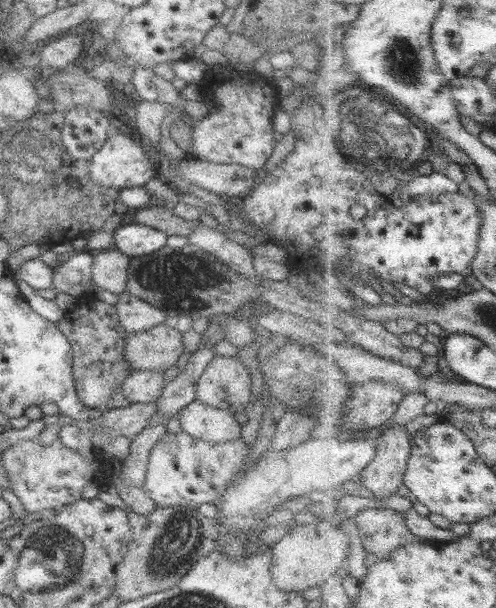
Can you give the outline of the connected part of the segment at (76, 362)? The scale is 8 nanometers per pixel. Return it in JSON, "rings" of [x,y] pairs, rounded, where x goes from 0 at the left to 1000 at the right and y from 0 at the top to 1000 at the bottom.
{"rings":[[[198,492],[167,497],[151,510],[135,510],[135,516],[113,535],[143,564],[151,643],[163,661],[204,678],[264,666],[248,645],[248,630],[270,605],[252,589],[252,556],[258,546],[236,520],[234,502]]]}

